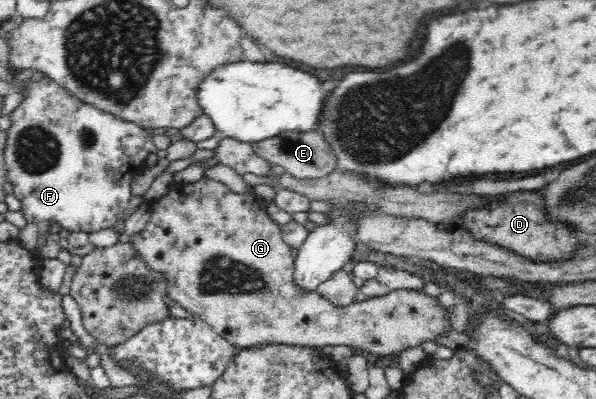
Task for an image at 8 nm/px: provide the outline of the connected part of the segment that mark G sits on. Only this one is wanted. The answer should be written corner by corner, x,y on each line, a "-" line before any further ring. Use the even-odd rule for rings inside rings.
207,176
194,180
193,183
187,185
171,185
169,193
163,195
161,199
157,199
151,205
151,217
147,221
145,228
129,237
129,246
133,248
137,257
141,258
141,265
149,268
152,273
161,277
162,285
165,286
165,295
169,299
173,299
176,305
180,305
194,317
197,317
208,324
219,334
225,336
231,343
242,348
249,348
253,345
265,344
281,344
283,346
305,346
313,348
322,348
325,345
351,345
352,347
367,350
372,354
385,356
386,354
398,354
406,348
420,345
426,339
433,339
435,333
439,333
443,329
443,325
448,325
447,320
443,318
443,310
435,300
435,297
427,296
421,291
394,291
384,295
383,298
367,298
361,302
353,301
346,305
338,306
331,303
316,288
304,287
296,279
296,263
295,258
291,255
292,247
289,247
281,235
281,228
267,213
266,205
257,199
253,186
249,185
247,191
234,192
224,180
211,179

